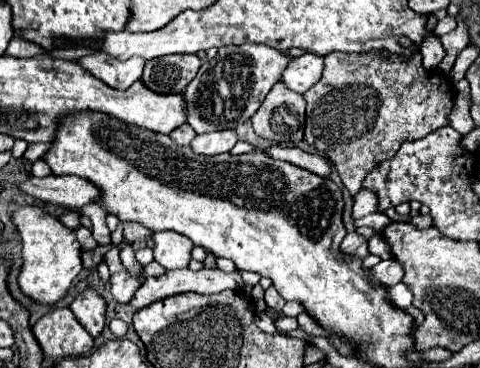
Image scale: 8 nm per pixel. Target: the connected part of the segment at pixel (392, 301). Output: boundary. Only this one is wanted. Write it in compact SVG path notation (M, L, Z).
M402 282L388 288L388 294L386 294L386 302L394 308L400 308L400 310L406 310L410 304L412 304L412 292L410 288L406 288Z

